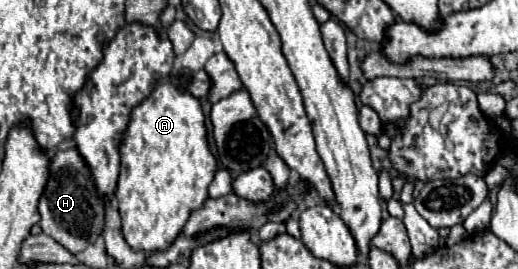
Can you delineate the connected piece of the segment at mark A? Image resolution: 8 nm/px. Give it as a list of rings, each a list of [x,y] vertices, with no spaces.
[[[171,74],[131,110],[131,122],[119,144],[121,172],[115,196],[123,222],[123,236],[133,250],[165,250],[183,230],[189,214],[207,198],[217,160],[209,148],[201,102],[187,90],[187,74]]]

